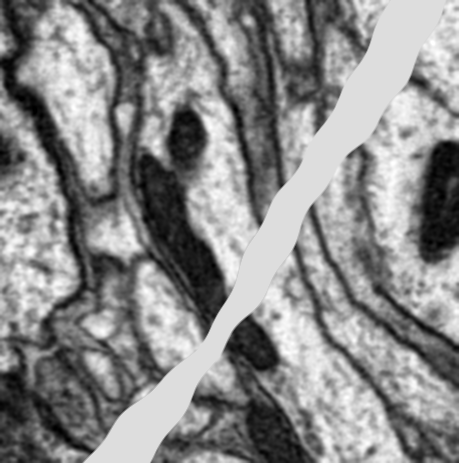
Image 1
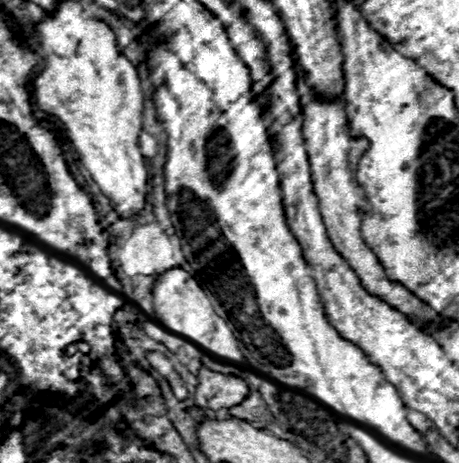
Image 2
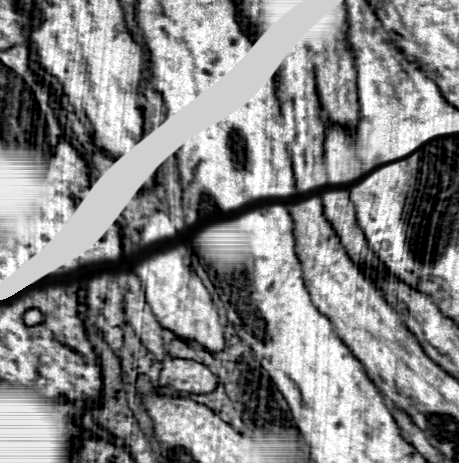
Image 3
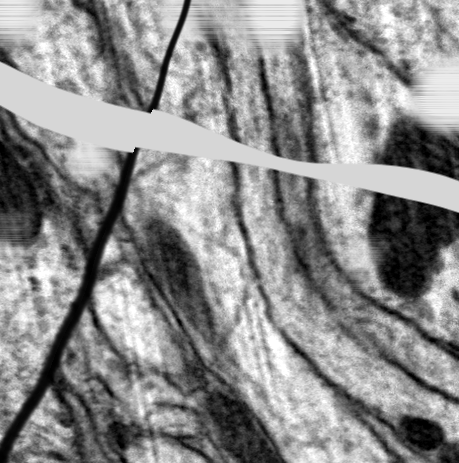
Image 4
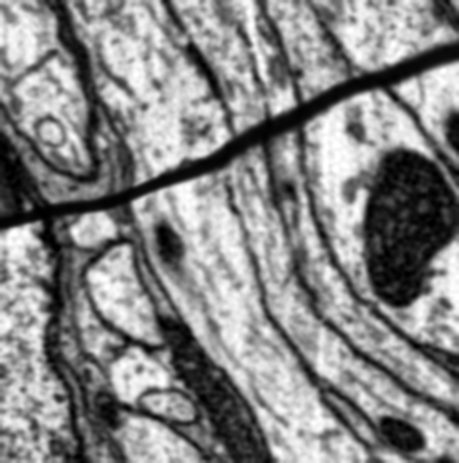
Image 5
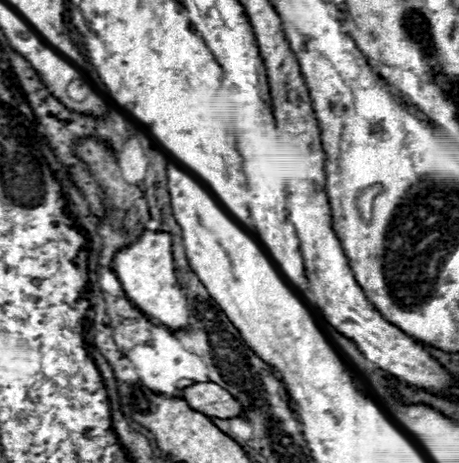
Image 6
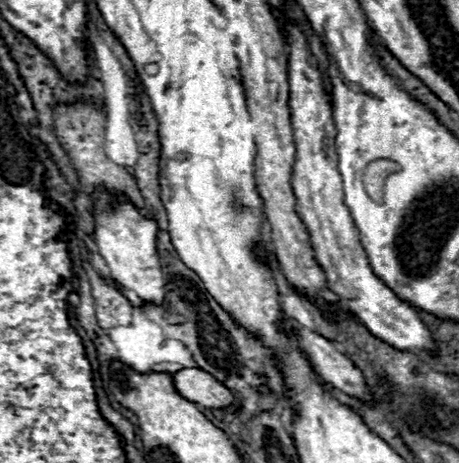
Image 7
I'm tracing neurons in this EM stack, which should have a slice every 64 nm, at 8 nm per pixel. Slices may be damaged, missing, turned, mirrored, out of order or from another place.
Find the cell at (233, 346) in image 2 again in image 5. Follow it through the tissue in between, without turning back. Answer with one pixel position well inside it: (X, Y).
(121, 301)

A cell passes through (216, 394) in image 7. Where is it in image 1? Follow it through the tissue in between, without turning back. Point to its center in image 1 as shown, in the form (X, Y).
(189, 420)

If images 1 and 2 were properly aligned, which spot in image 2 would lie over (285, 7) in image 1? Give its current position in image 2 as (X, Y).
(305, 9)

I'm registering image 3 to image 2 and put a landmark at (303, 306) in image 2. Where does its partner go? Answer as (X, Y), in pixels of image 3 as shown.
(291, 282)

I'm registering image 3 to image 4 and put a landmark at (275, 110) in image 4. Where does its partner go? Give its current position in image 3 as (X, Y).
(329, 132)

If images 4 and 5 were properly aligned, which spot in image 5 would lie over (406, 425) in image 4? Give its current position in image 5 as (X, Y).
(388, 426)

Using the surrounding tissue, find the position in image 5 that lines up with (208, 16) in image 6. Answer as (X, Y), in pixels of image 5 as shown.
(201, 33)

